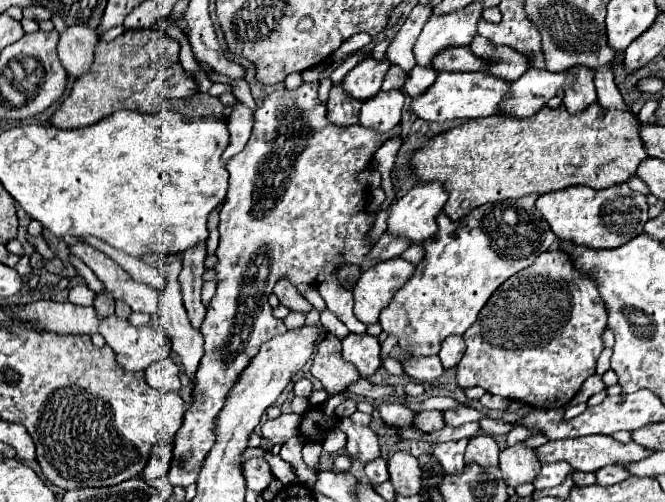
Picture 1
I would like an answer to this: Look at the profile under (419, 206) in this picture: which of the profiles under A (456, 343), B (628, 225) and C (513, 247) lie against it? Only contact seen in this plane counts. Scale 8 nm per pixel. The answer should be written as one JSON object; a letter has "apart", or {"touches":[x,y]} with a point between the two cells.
{"A":"apart","B":"apart","C":{"touches":[437,229]}}

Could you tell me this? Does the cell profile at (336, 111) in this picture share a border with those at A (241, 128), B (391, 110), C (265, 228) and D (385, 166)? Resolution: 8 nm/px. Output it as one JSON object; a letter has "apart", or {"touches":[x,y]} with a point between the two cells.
{"A":"apart","B":{"touches":[359,113]},"C":{"touches":[333,124]},"D":"apart"}

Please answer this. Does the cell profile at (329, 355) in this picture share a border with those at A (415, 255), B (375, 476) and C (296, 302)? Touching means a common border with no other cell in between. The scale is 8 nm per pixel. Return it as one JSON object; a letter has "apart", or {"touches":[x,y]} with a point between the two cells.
{"A":"apart","B":"apart","C":"apart"}

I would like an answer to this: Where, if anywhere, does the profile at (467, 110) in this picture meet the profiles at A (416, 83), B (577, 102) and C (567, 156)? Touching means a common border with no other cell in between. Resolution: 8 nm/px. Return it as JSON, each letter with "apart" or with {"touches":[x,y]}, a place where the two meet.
{"A":{"touches":[429,88]},"B":"apart","C":{"touches":[483,116]}}

